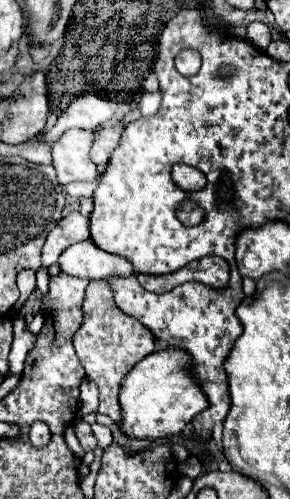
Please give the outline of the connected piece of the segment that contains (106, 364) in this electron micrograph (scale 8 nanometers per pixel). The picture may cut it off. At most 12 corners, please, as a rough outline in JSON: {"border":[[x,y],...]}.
{"border":[[92,280],[74,334],[98,412],[120,420],[122,378],[156,340]]}

